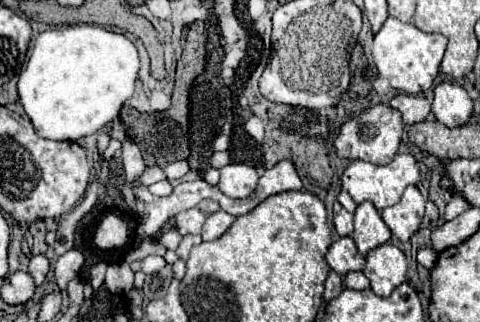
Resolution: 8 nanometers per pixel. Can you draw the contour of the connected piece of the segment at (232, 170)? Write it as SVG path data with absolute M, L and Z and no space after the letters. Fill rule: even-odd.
M226 165L220 169L218 189L232 199L246 199L254 193L258 180L258 173L252 166Z

